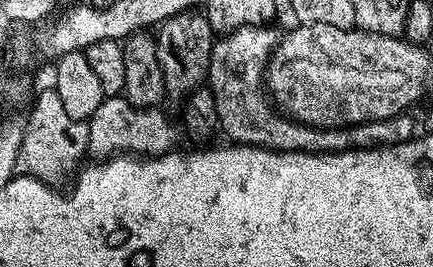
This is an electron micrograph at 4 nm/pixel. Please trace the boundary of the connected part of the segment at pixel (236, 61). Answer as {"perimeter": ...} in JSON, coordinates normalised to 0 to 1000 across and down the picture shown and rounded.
{"perimeter":[[[624,94],[554,101],[506,135],[494,161],[480,330],[494,348],[503,464],[533,532],[596,543],[649,573],[783,573],[806,558],[868,558],[878,543],[921,543],[961,509],[947,431],[898,438],[891,453],[852,453],[848,468],[792,468],[785,483],[727,483],[697,468],[637,416],[614,326],[614,255],[647,157],[647,124]]]}

